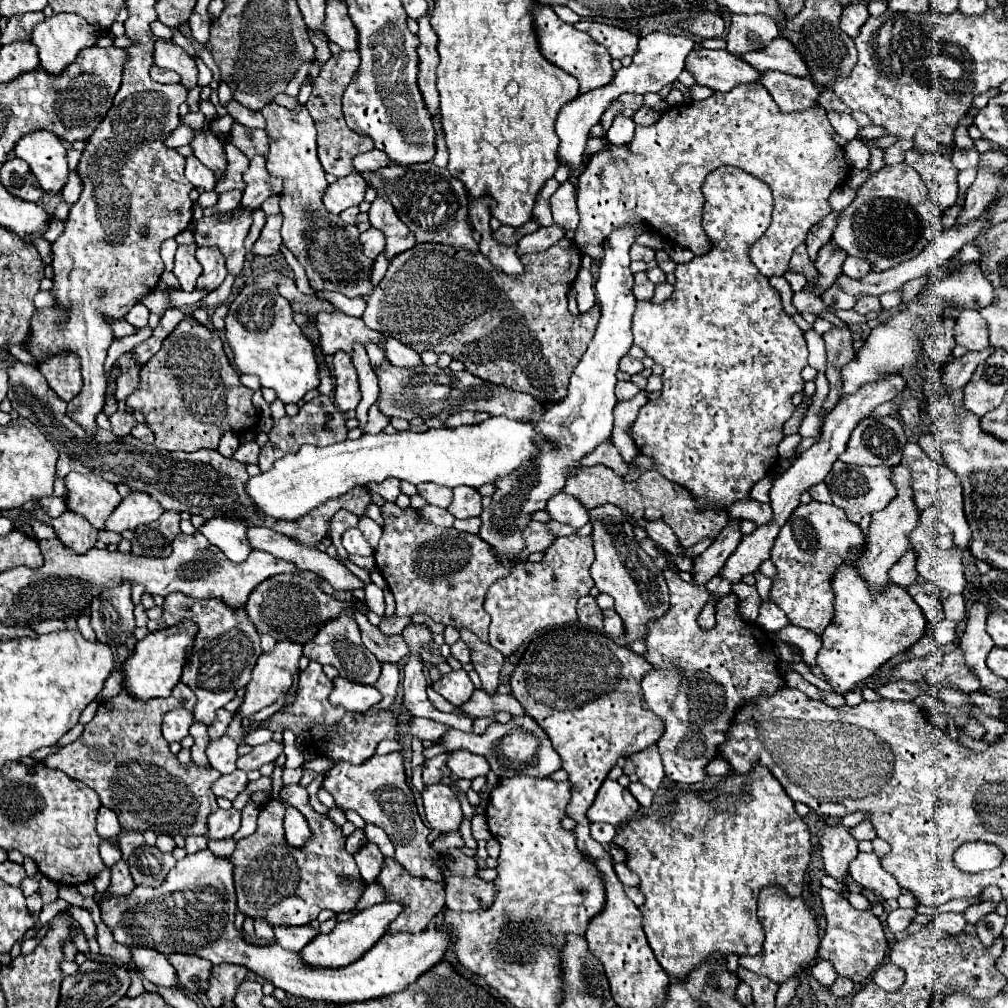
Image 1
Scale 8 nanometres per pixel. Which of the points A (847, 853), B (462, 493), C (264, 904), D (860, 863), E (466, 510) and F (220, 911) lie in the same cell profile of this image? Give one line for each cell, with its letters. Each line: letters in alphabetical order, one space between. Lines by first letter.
A
B E
C
D
F

